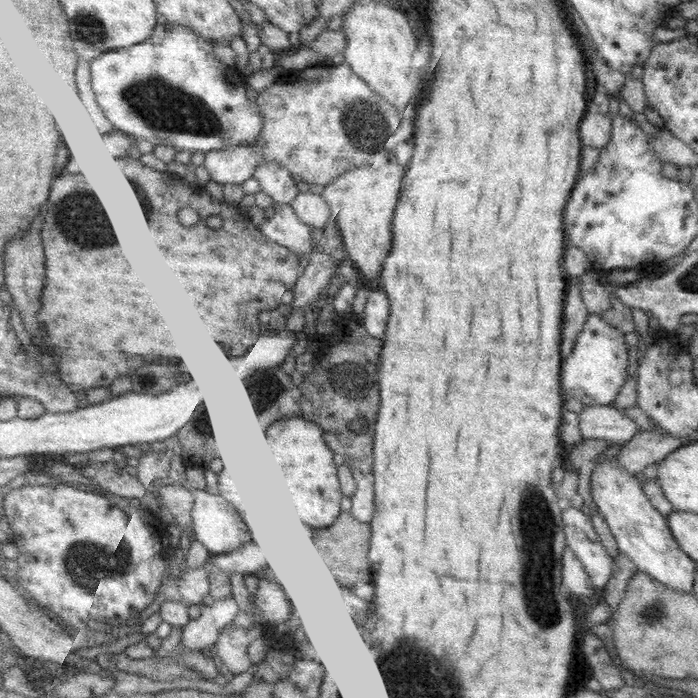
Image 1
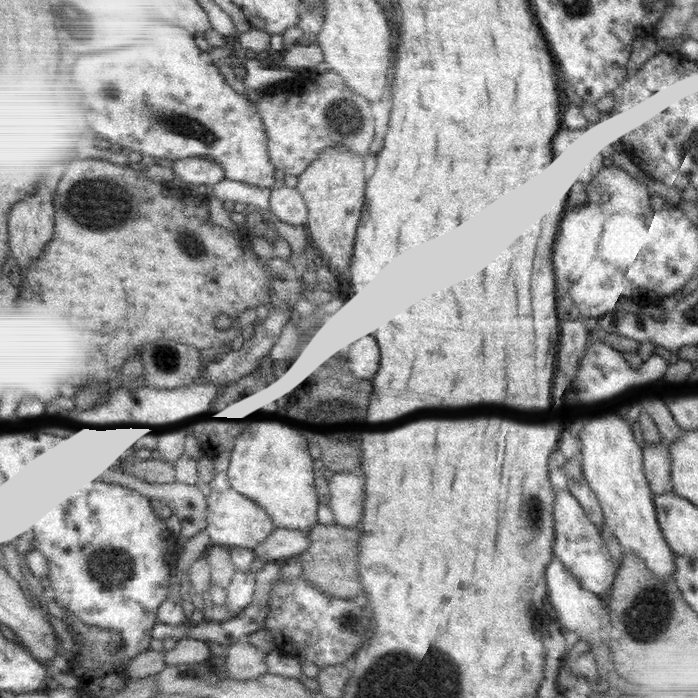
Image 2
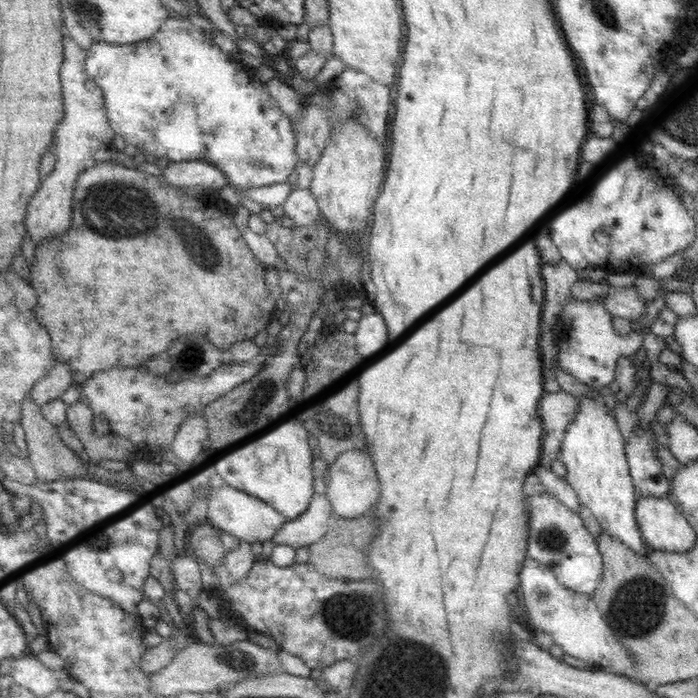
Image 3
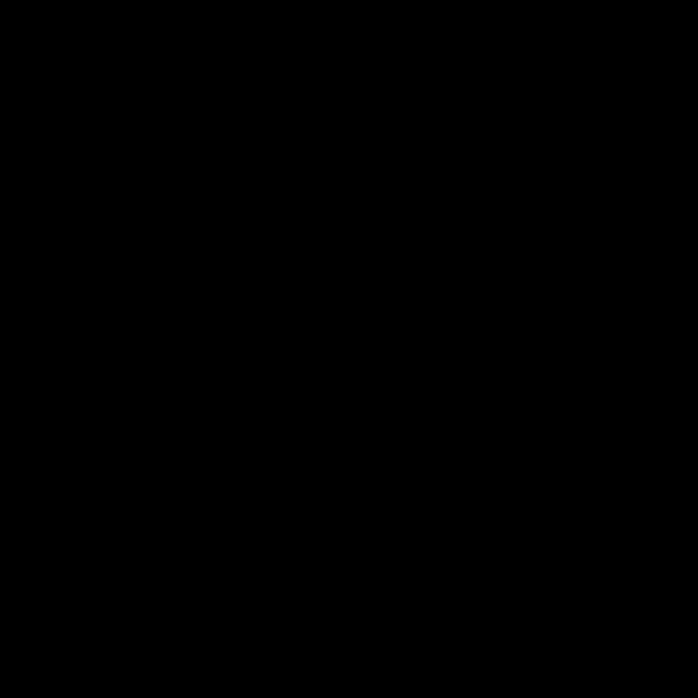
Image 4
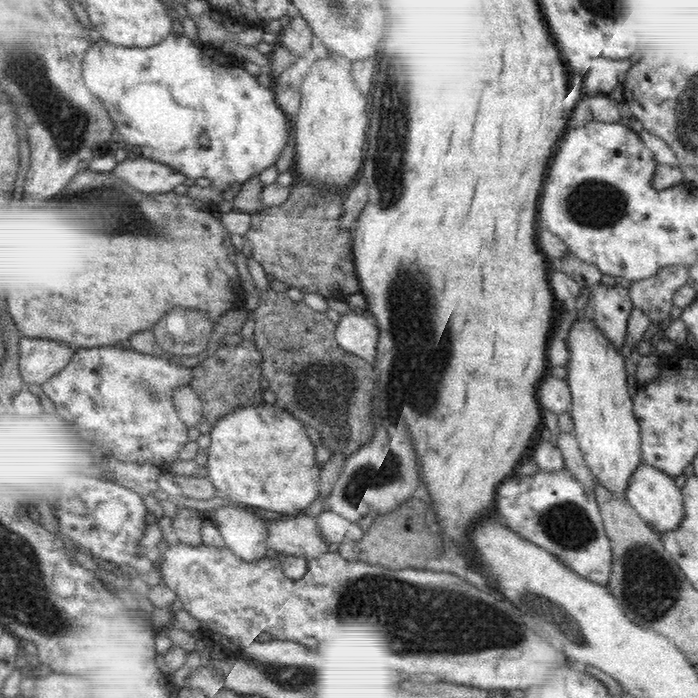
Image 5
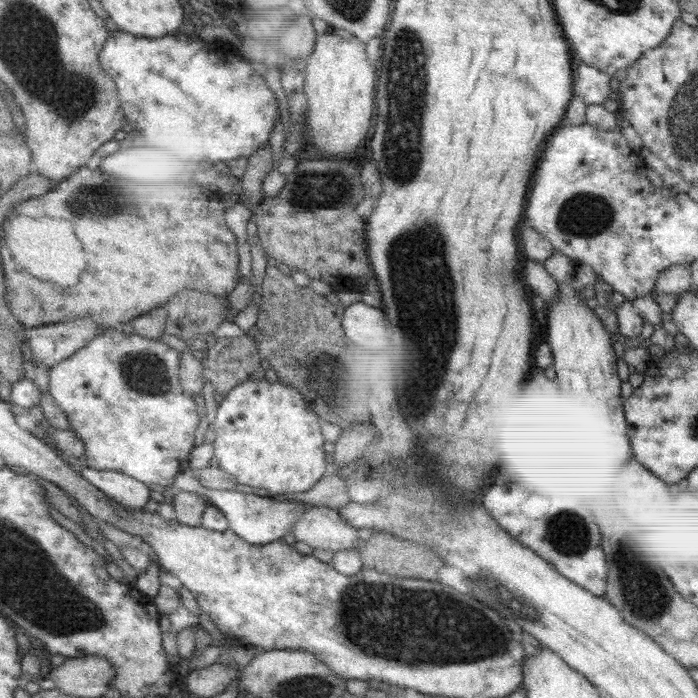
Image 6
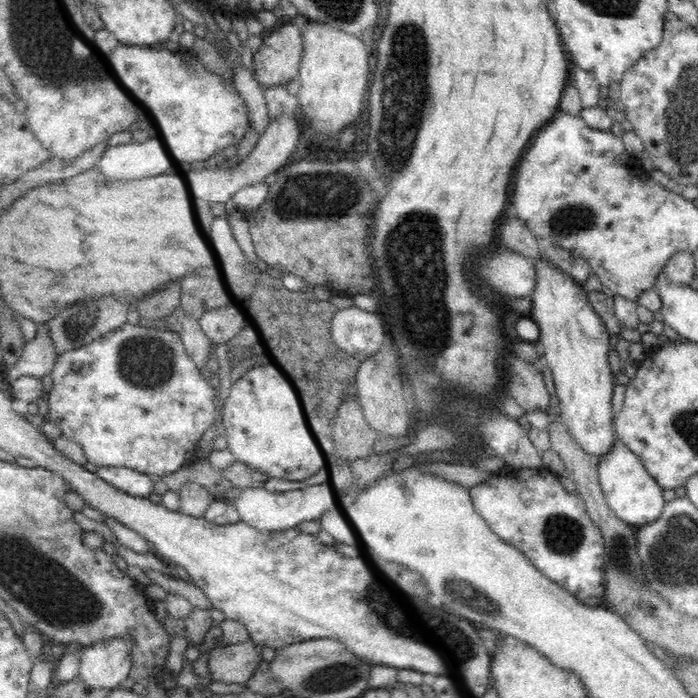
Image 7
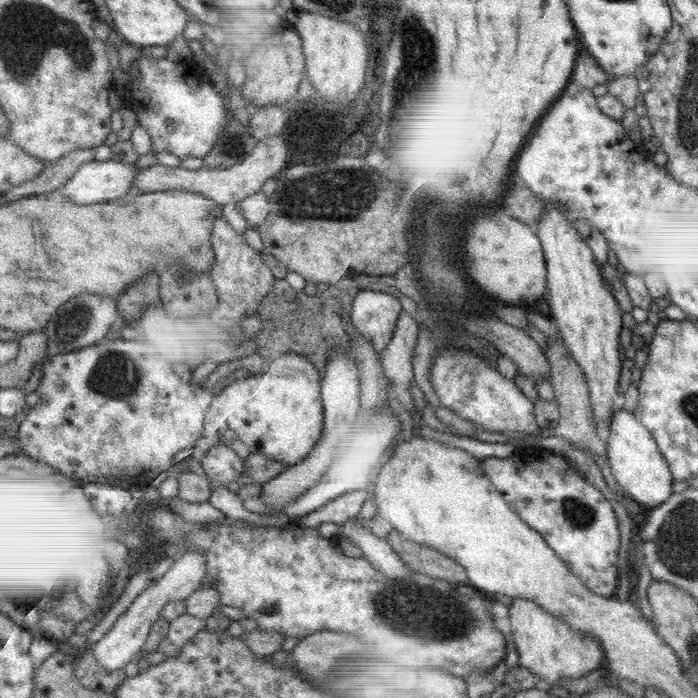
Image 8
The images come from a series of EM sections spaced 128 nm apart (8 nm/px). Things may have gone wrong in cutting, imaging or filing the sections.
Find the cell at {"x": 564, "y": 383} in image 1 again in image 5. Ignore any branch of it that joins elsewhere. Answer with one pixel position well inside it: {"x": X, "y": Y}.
{"x": 610, "y": 307}

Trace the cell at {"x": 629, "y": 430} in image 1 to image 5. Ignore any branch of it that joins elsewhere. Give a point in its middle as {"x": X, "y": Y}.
{"x": 553, "y": 394}

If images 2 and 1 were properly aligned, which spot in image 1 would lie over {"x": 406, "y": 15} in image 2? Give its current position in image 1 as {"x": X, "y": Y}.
{"x": 426, "y": 9}

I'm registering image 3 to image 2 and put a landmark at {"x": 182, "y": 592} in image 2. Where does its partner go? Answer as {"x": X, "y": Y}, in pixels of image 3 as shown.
{"x": 174, "y": 578}

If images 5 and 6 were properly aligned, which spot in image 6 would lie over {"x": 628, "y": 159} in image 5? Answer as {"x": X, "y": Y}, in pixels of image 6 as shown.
{"x": 621, "y": 169}

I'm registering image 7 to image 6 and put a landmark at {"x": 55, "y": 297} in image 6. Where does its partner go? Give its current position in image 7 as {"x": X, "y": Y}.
{"x": 63, "y": 292}

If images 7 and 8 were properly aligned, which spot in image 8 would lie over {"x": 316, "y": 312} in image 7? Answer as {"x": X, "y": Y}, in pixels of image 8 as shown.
{"x": 336, "y": 295}

